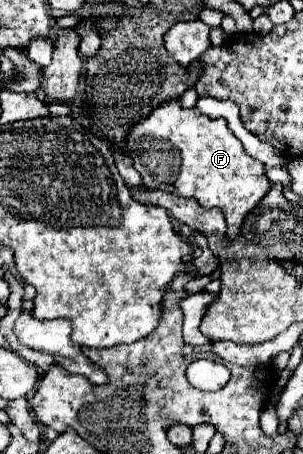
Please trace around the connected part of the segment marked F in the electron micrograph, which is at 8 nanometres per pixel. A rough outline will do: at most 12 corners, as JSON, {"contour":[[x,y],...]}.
{"contour":[[167,101],[127,153],[145,187],[219,207],[227,237],[269,193],[227,121]]}

